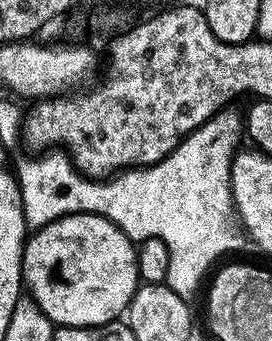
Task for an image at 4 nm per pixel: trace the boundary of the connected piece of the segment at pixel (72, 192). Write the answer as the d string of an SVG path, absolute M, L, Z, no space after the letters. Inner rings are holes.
M227 106L216 112L197 130L190 132L161 162L150 164L148 168L129 168L102 180L83 176L72 164L70 156L62 150L28 155L28 160L21 161L19 168L17 167L23 217L27 220L28 229L34 230L43 228L62 216L92 212L106 220L112 220L132 242L145 238L161 238L161 242L169 246L169 274L165 282L179 296L191 298L198 290L203 275L207 271L210 273L224 259L222 256L226 252L239 252L249 244L244 229L233 215L231 198L231 163L235 153L240 151L239 139L242 141L244 136L244 117L240 113L238 116L231 106Z

